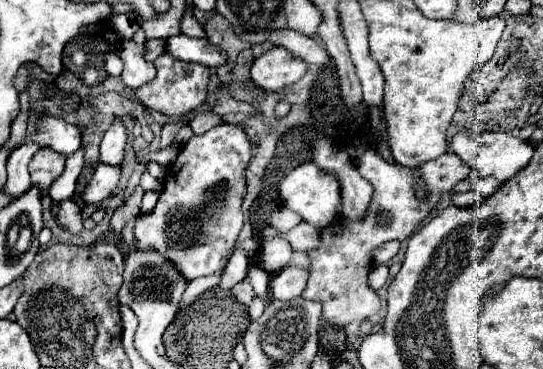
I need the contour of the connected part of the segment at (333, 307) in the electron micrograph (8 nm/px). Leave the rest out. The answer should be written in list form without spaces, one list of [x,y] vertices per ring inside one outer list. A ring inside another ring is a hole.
[[[368,149],[358,159],[358,171],[374,187],[368,213],[364,213],[364,217],[356,221],[346,221],[346,217],[336,219],[336,223],[320,231],[320,245],[312,251],[306,251],[310,259],[310,275],[302,297],[310,301],[320,301],[320,323],[324,327],[334,329],[342,329],[356,321],[368,321],[376,313],[380,313],[382,301],[378,293],[368,285],[368,273],[372,269],[372,251],[384,241],[410,237],[416,227],[430,215],[442,195],[450,193],[458,181],[470,175],[470,167],[450,151],[410,169],[400,163],[390,163],[378,151]],[[418,181],[422,181],[426,189],[424,197],[416,197]]]

